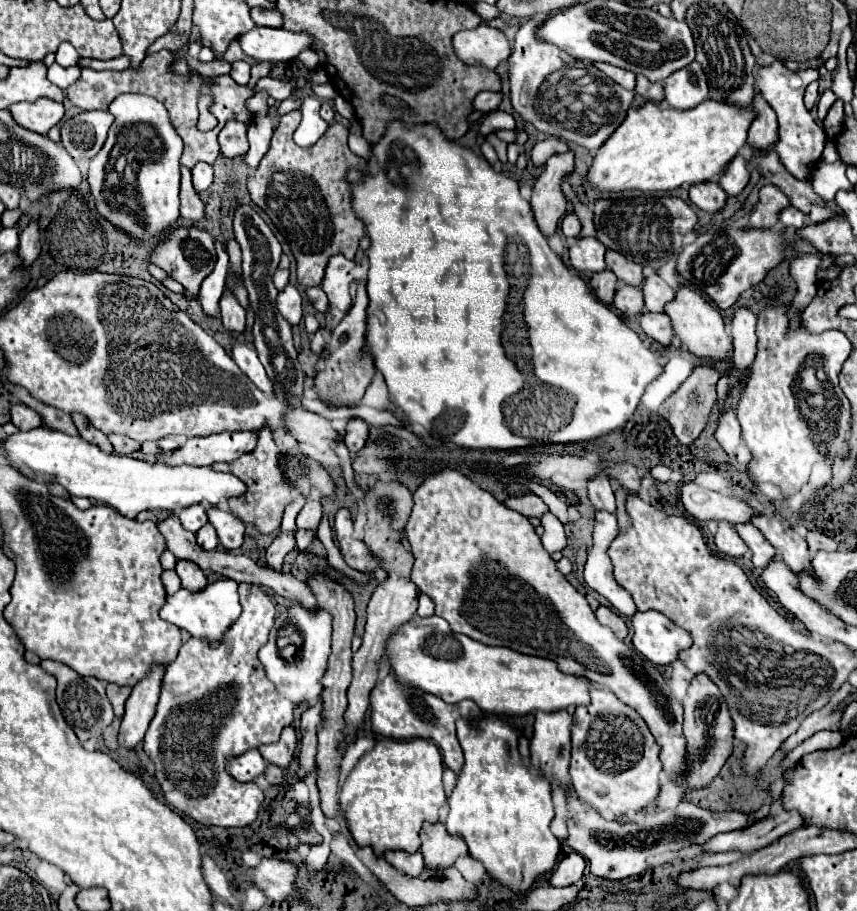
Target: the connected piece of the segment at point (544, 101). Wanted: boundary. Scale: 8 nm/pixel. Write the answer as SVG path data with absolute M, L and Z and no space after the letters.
M545 16L531 18L515 34L513 52L507 58L511 106L539 132L557 136L587 150L597 150L623 122L635 92L627 92L625 88L609 80L591 62L575 60L557 46L539 42L535 38L535 26L543 18Z

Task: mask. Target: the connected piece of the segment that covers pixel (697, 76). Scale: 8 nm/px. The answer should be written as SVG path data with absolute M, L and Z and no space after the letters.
M699 62L673 72L665 80L665 102L675 110L691 110L707 100L707 78Z

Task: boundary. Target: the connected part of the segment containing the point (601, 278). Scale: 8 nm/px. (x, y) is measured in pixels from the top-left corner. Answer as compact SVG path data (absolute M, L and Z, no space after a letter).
M603 270L603 272L593 274L589 284L603 304L611 304L611 298L613 298L615 286L617 286L617 278L615 278L615 274L611 274L611 270Z

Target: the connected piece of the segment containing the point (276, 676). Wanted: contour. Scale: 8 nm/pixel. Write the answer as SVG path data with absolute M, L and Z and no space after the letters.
M293 604L287 612L275 618L275 626L269 634L269 642L259 650L259 660L267 678L275 684L279 696L301 704L305 700L319 698L323 684L321 678L327 672L327 656L331 650L331 616L317 608L305 610L301 604Z

